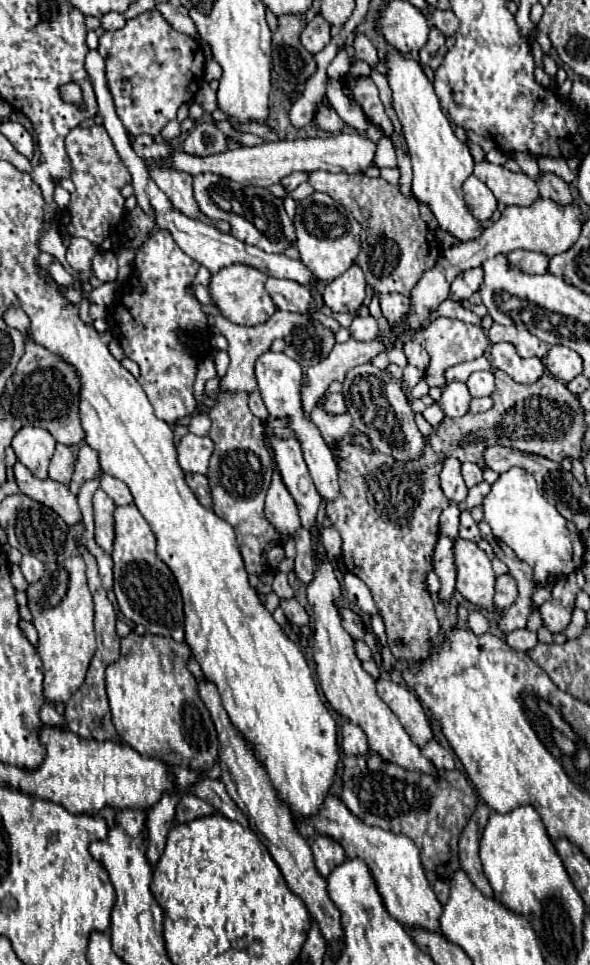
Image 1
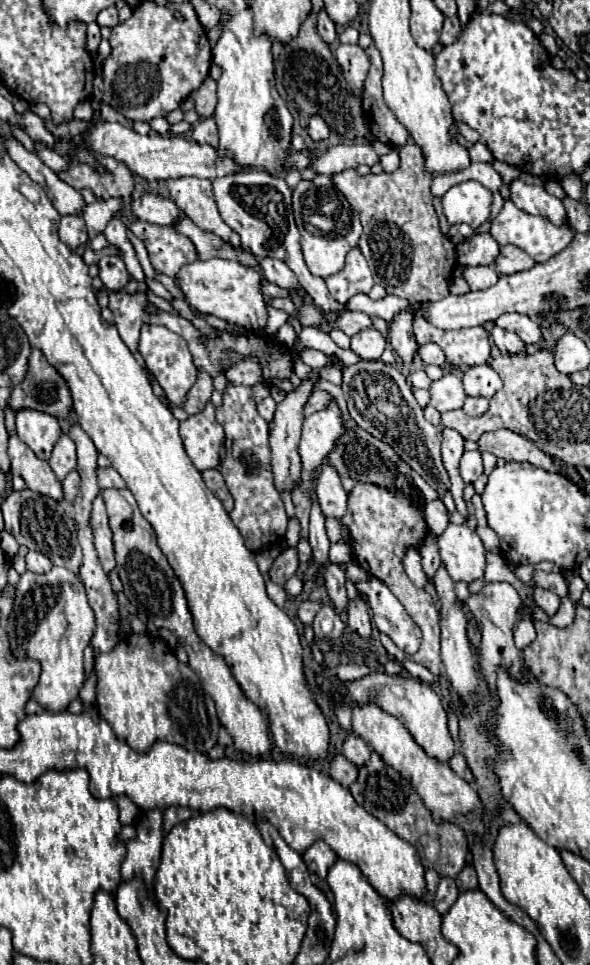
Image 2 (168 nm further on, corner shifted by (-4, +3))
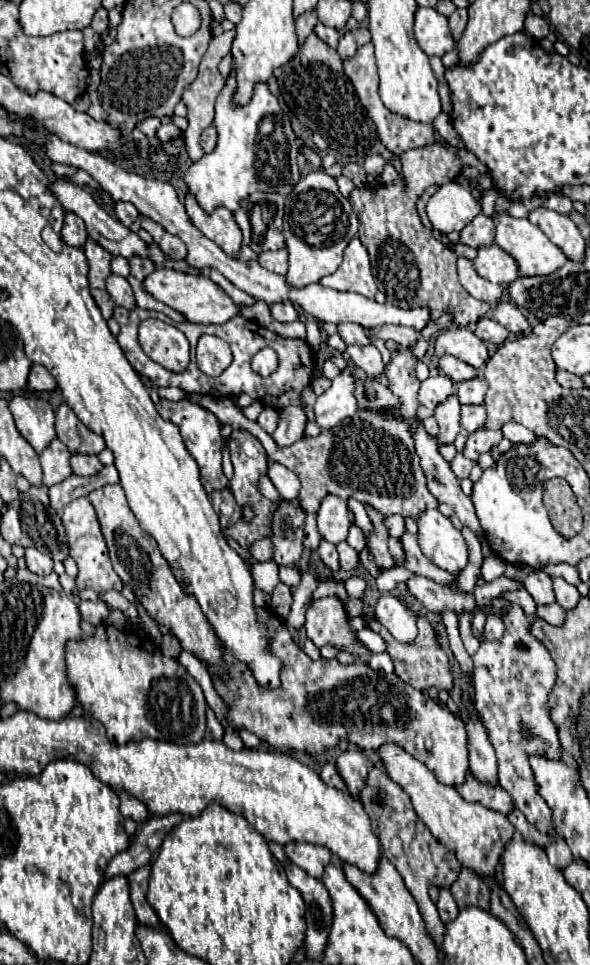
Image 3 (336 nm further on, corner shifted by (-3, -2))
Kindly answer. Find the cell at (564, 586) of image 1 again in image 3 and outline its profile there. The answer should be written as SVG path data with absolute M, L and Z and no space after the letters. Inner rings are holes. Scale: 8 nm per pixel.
M533 571L529 573L529 577L523 581L523 587L529 591L529 595L535 599L537 605L549 605L555 603L555 595L553 595L553 585L551 585L551 577L543 571Z

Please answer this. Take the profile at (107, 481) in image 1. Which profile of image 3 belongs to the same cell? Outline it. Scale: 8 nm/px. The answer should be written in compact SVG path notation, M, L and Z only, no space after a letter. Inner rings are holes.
M71 453L71 469L75 475L85 475L91 477L99 473L103 465L99 463L97 455L85 455L85 453Z

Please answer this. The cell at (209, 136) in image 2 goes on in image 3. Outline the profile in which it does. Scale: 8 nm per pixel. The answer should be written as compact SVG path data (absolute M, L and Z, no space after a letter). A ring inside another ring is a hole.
M211 125L201 133L201 147L205 153L211 153L215 149L215 143L217 143L217 129Z

